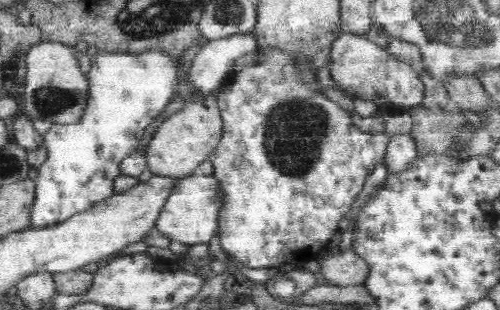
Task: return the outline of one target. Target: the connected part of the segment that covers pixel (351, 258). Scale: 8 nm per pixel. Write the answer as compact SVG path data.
M352 250L328 256L320 264L318 271L324 275L324 279L340 287L362 285L371 272L368 263Z

